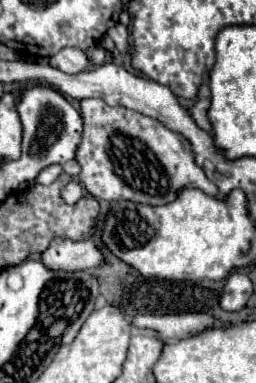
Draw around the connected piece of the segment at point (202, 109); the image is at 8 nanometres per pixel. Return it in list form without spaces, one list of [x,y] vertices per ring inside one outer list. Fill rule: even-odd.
[[[200,99],[200,101],[196,101],[196,105],[190,109],[190,113],[192,113],[196,125],[198,125],[200,129],[204,129],[204,131],[210,133],[210,131],[212,131],[212,123],[208,121],[208,109],[210,109],[210,99]]]

